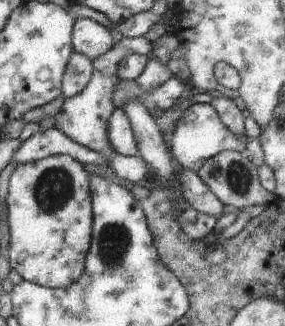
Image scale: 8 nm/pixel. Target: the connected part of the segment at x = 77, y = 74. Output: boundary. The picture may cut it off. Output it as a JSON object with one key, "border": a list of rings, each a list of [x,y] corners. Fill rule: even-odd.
{"border":[[[74,51],[66,65],[61,83],[61,94],[65,101],[83,91],[90,81],[92,70],[92,61]]]}

